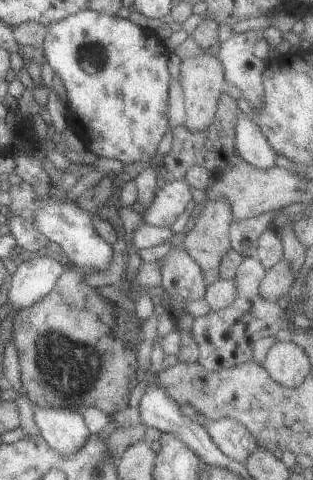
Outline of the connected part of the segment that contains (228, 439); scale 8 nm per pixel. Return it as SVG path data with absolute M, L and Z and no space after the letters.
M223 417L209 421L203 428L213 444L231 460L244 463L259 447L255 437L235 419Z

